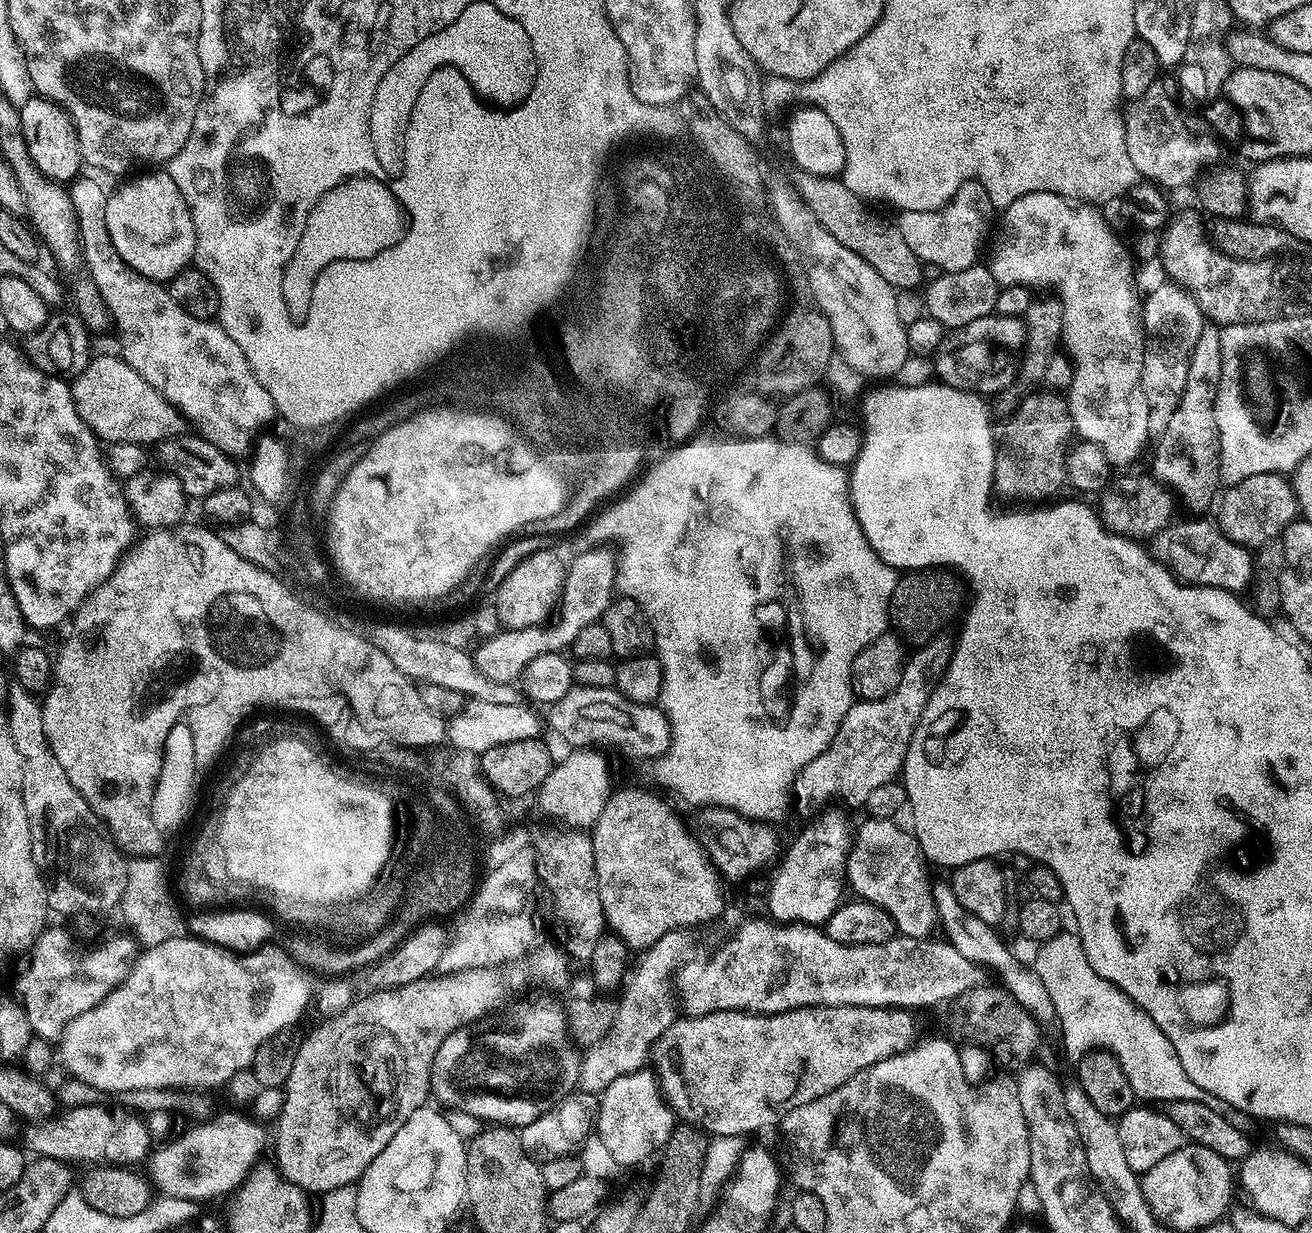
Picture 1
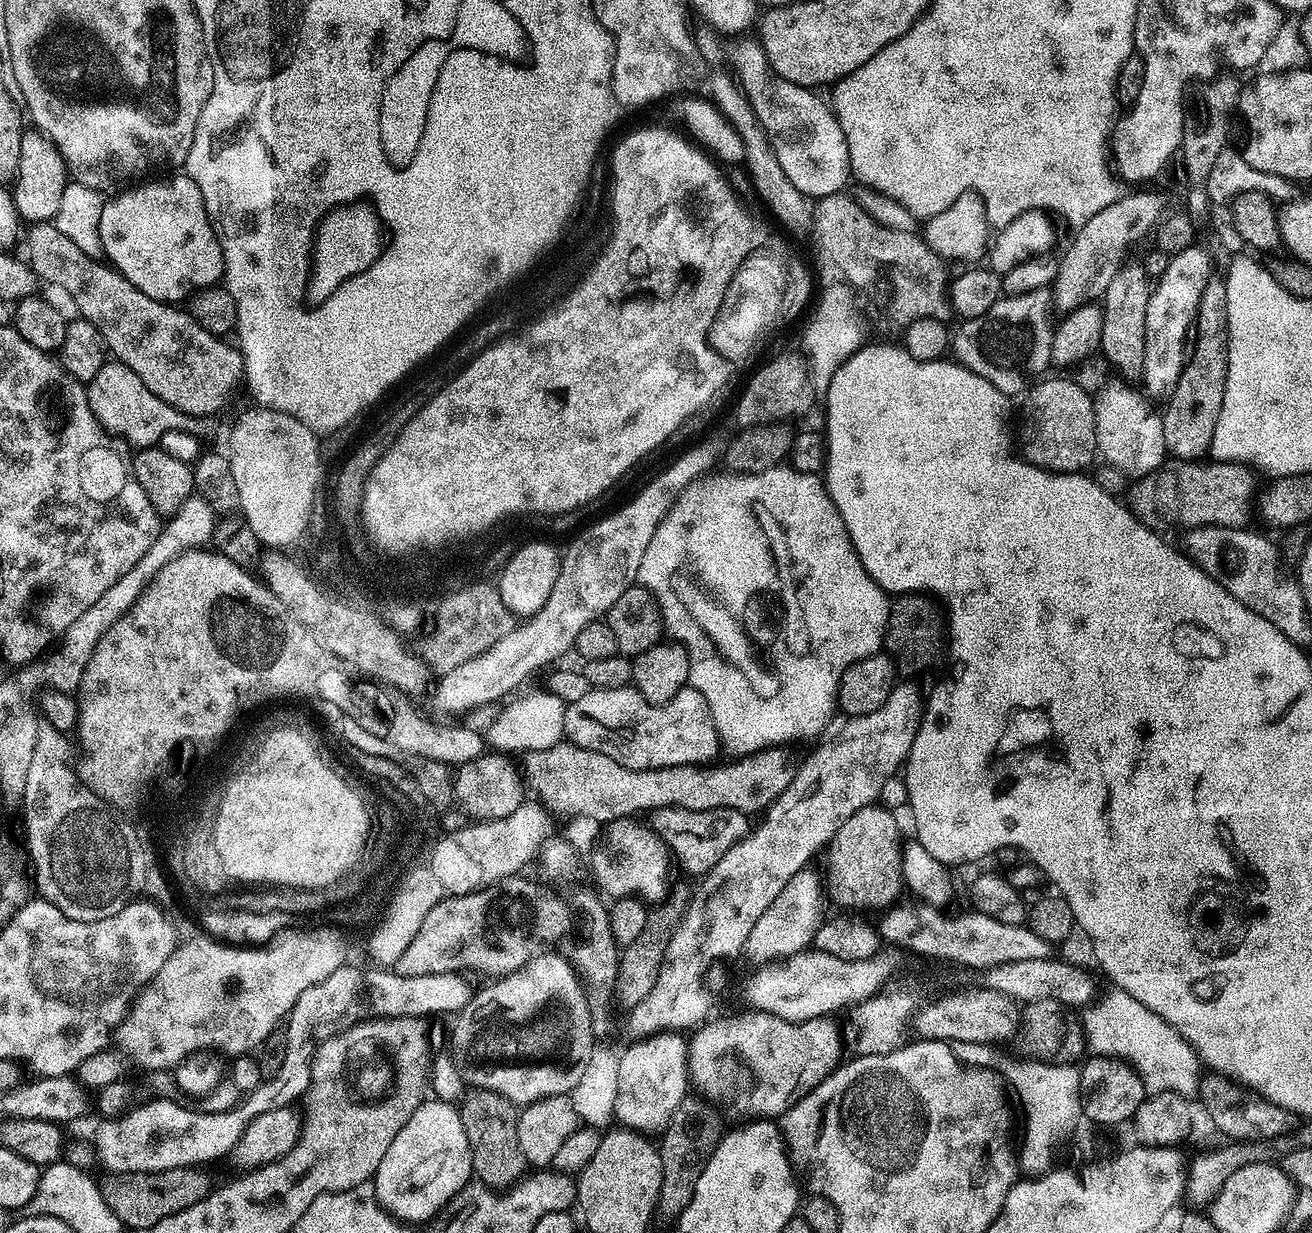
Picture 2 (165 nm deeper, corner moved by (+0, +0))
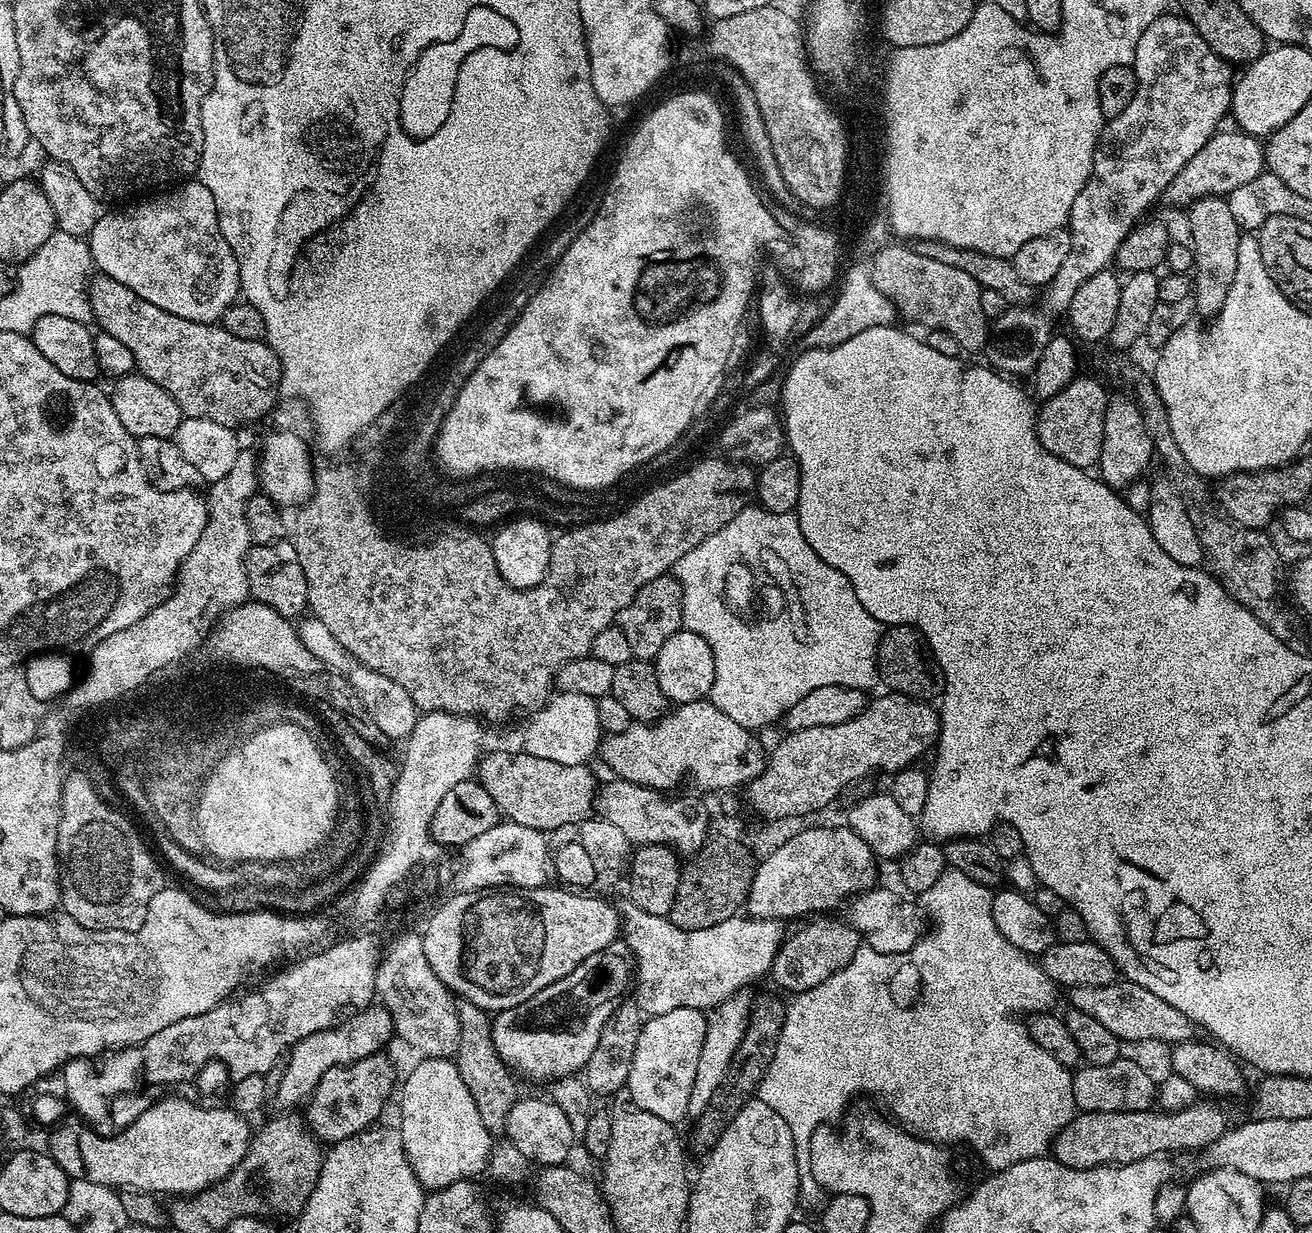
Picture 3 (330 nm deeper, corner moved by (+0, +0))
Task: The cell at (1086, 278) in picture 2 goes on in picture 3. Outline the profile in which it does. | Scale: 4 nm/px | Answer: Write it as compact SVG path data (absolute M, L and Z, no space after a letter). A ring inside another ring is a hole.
M1217 130L1210 142L1206 142L1206 146L1202 146L1202 150L1198 150L1198 154L1194 154L1194 158L1190 158L1190 162L1186 162L1186 166L1182 166L1178 174L1174 174L1166 193L1166 200L1172 204L1187 206L1207 196L1227 197L1228 193L1238 190L1238 186L1246 186L1246 182L1264 173L1265 145L1257 137L1245 132L1224 131Z

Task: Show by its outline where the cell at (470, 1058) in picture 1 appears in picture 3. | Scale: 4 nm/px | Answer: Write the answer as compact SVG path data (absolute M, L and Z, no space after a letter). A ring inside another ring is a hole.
M611 947L590 954L590 958L581 962L574 971L558 978L558 982L538 990L538 994L526 998L526 1002L491 1017L492 1041L509 1068L517 1073L525 1072L528 1076L551 1078L563 1078L583 1070L586 1062L590 1062L590 1054L594 1054L594 1046L598 1046L602 1026L606 1026L608 1015L612 1013L612 1003L619 1001L623 997L620 995L630 988L629 957L623 951L616 951L615 947Z

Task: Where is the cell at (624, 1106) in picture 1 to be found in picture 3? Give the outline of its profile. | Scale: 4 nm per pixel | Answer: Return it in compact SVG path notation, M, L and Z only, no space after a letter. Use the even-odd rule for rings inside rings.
M679 1008L670 1010L670 1014L645 1019L638 1034L638 1046L634 1050L634 1062L630 1062L626 1085L633 1104L662 1118L662 1122L674 1125L679 1125L680 1119L688 1116L690 1090L693 1089L694 1074L698 1071L698 1058L702 1058L706 1024L706 1015L699 1008Z

